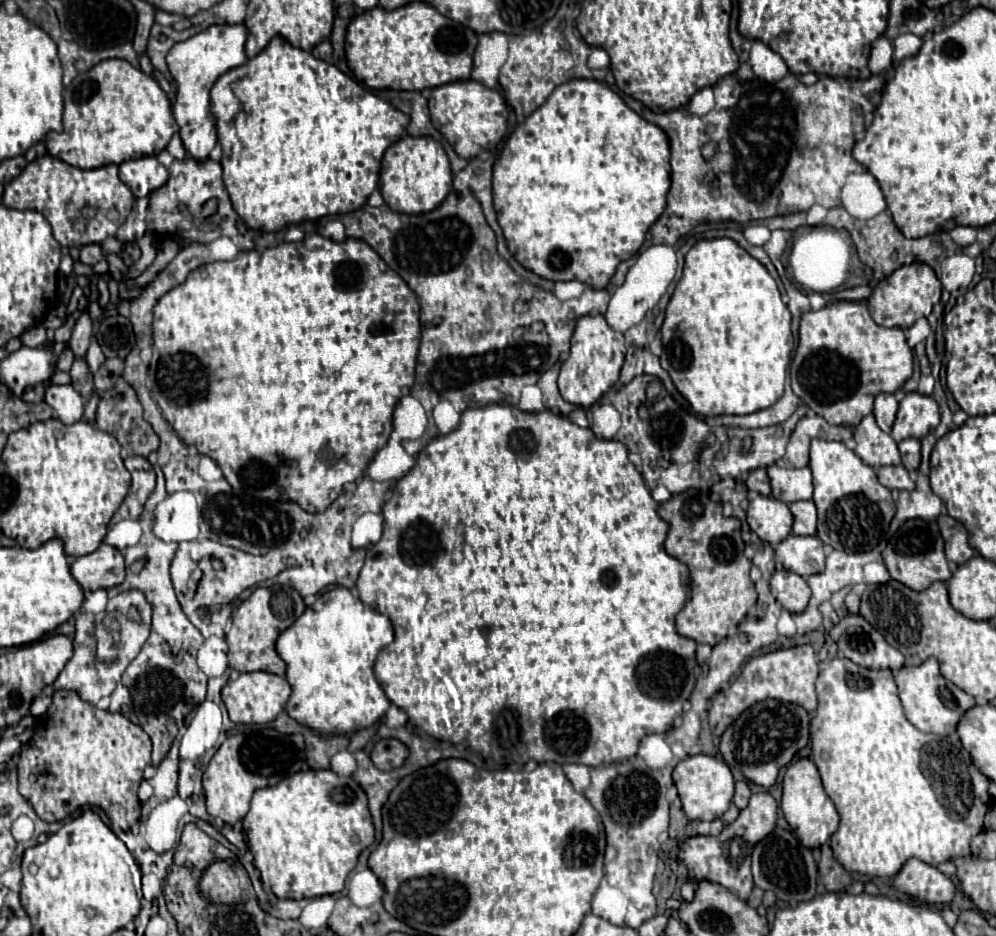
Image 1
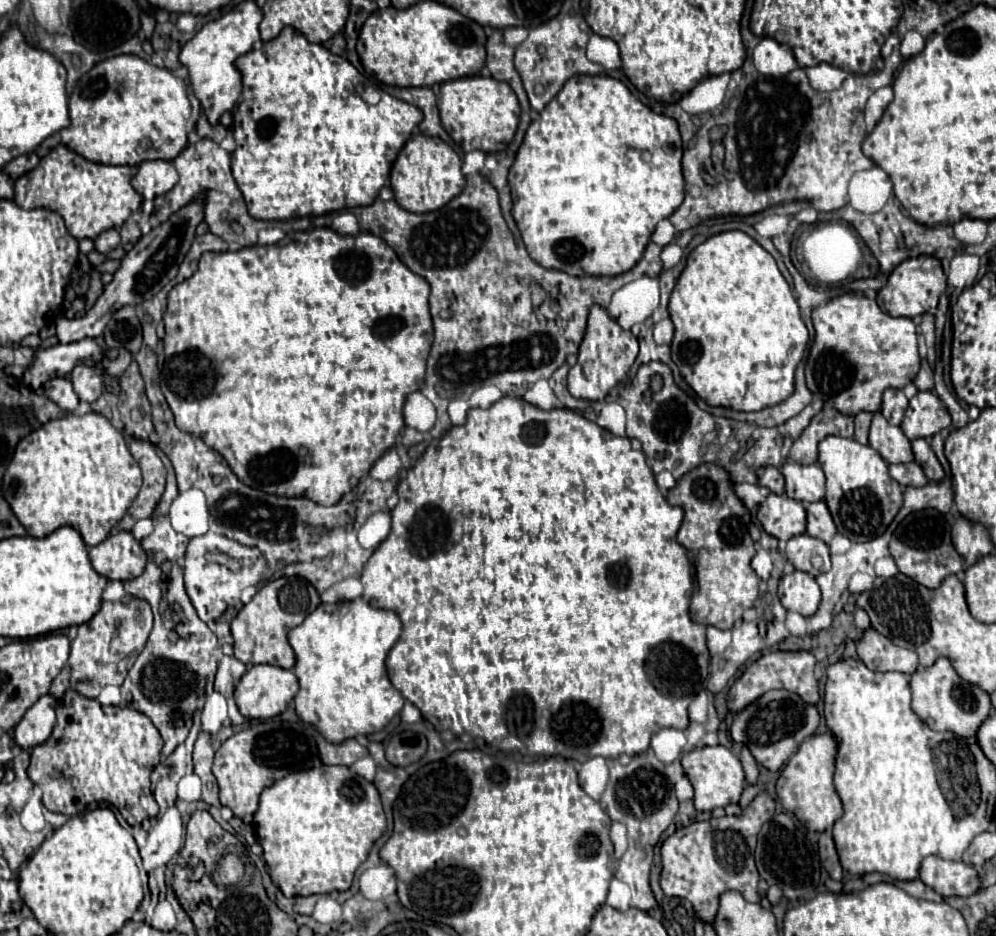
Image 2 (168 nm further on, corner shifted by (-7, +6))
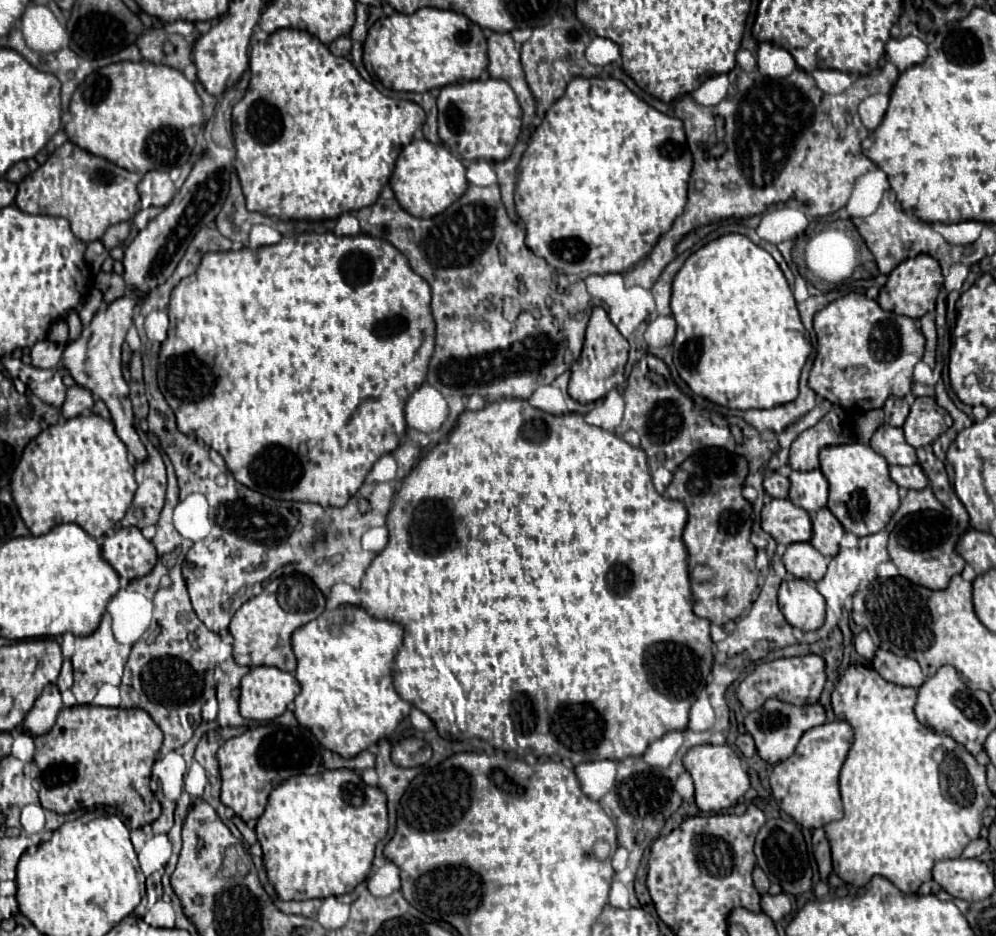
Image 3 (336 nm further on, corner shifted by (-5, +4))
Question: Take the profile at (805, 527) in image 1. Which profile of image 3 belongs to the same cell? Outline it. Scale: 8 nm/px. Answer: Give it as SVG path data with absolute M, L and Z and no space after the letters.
M827 507L819 509L813 517L813 537L811 537L811 545L823 553L825 557L833 557L839 551L839 543L841 537L845 535L841 523L835 519L835 515L831 515L831 511Z

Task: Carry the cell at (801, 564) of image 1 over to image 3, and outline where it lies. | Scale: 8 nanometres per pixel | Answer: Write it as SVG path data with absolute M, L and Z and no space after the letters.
M791 543L783 555L783 563L789 573L807 581L819 581L827 573L827 557L811 543Z

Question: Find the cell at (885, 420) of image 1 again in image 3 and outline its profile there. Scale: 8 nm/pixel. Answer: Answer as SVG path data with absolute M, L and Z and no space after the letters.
M889 397L883 405L885 421L893 427L901 427L909 415L909 403L903 397Z

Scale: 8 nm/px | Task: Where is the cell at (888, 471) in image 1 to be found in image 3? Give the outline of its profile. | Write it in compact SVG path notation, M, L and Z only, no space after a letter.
M909 465L909 467L889 467L891 469L891 479L905 489L925 489L927 477L919 465Z

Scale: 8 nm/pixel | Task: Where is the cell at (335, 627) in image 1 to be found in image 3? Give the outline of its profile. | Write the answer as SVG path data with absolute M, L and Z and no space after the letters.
M341 605L333 611L323 611L317 619L299 627L291 635L293 653L297 657L295 677L301 693L295 697L295 717L307 727L319 743L343 757L357 755L359 751L375 745L379 739L393 733L399 721L409 715L411 705L403 701L391 681L391 663L403 643L403 627L395 621L375 619L357 605Z

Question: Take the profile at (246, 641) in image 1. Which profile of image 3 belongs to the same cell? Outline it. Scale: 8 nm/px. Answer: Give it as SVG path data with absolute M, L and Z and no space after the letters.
M277 577L273 579L271 583L267 583L261 591L261 595L257 597L251 597L247 603L241 605L241 609L233 615L231 619L231 625L229 625L229 631L233 635L233 657L235 657L235 663L237 665L271 665L271 667L277 667L281 671L289 671L293 673L295 671L295 655L291 651L291 633L309 623L311 619L319 617L321 613L325 611L325 597L323 593L317 589L317 585L309 579L309 583L305 583L303 579L291 579L291 577Z

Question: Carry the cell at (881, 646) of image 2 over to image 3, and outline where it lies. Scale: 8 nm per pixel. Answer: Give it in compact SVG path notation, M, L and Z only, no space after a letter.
M877 649L873 659L871 659L871 667L887 681L895 683L895 685L903 685L903 687L919 687L925 681L925 675L919 667L919 663L913 657L899 657L891 651L883 651Z

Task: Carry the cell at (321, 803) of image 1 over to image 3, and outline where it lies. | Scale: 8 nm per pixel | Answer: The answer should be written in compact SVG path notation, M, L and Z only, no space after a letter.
M351 769L295 775L271 791L265 813L259 817L255 829L263 847L263 861L269 883L275 887L279 899L303 901L345 895L351 893L361 881L365 881L371 869L375 845L387 835L385 795L377 787L363 783L361 777Z

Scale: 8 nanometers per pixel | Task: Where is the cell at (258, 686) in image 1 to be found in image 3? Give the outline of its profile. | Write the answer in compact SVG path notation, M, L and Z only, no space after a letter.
M251 667L249 673L241 679L239 695L239 713L251 721L269 721L285 713L287 705L299 693L299 683L293 673L281 671L277 667Z

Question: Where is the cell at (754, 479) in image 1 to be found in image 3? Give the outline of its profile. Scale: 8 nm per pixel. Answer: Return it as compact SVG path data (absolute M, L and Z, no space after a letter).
M773 471L765 477L763 487L771 497L787 497L789 495L789 479L777 471Z

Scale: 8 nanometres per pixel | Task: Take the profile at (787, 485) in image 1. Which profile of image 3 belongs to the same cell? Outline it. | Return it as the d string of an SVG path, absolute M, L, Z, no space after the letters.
M821 469L791 471L789 481L791 481L789 499L797 507L815 513L827 505L827 479L823 477Z

